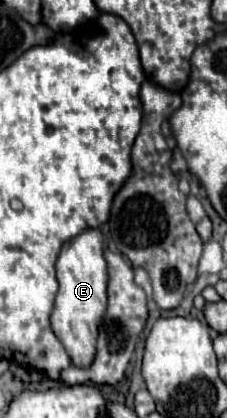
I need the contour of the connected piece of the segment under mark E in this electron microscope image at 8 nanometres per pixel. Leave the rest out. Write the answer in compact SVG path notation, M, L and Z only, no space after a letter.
M87 229L67 241L55 263L59 293L51 313L51 329L63 343L75 367L89 367L97 355L97 335L107 311L107 263L103 259L103 235L99 229Z

